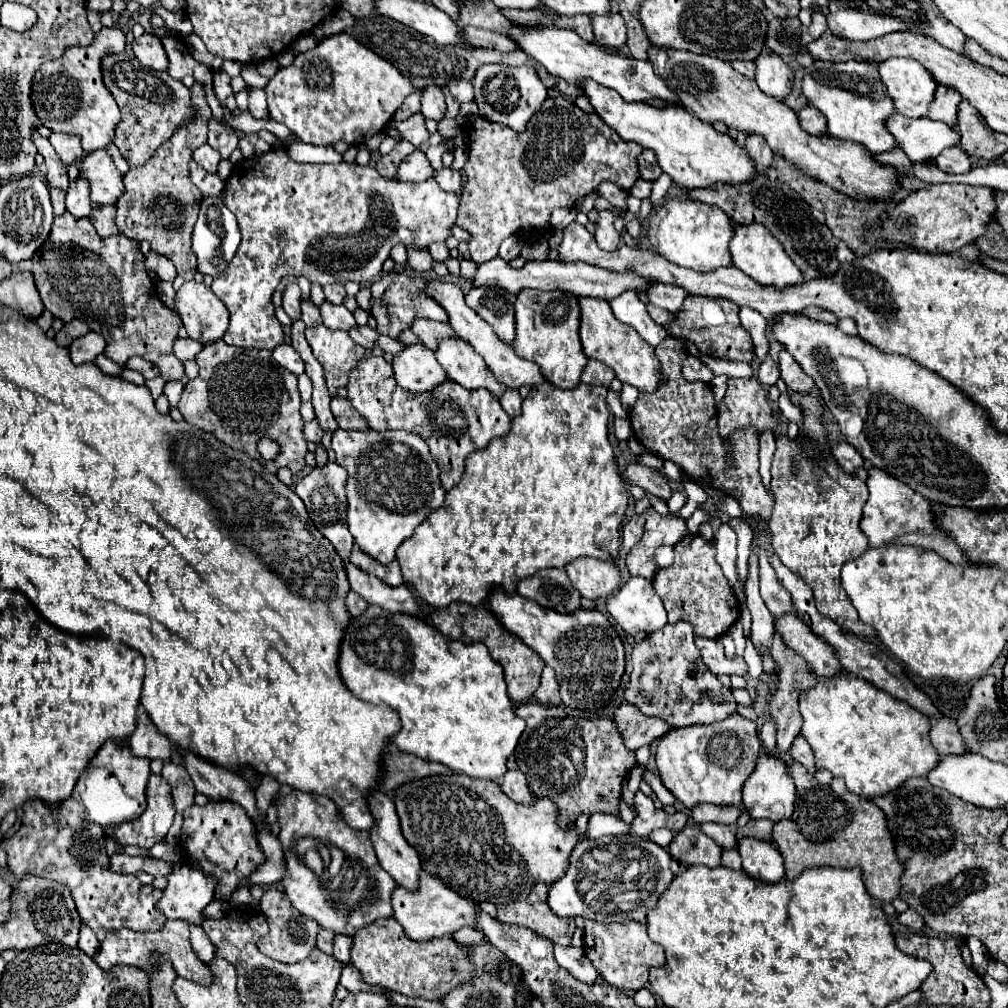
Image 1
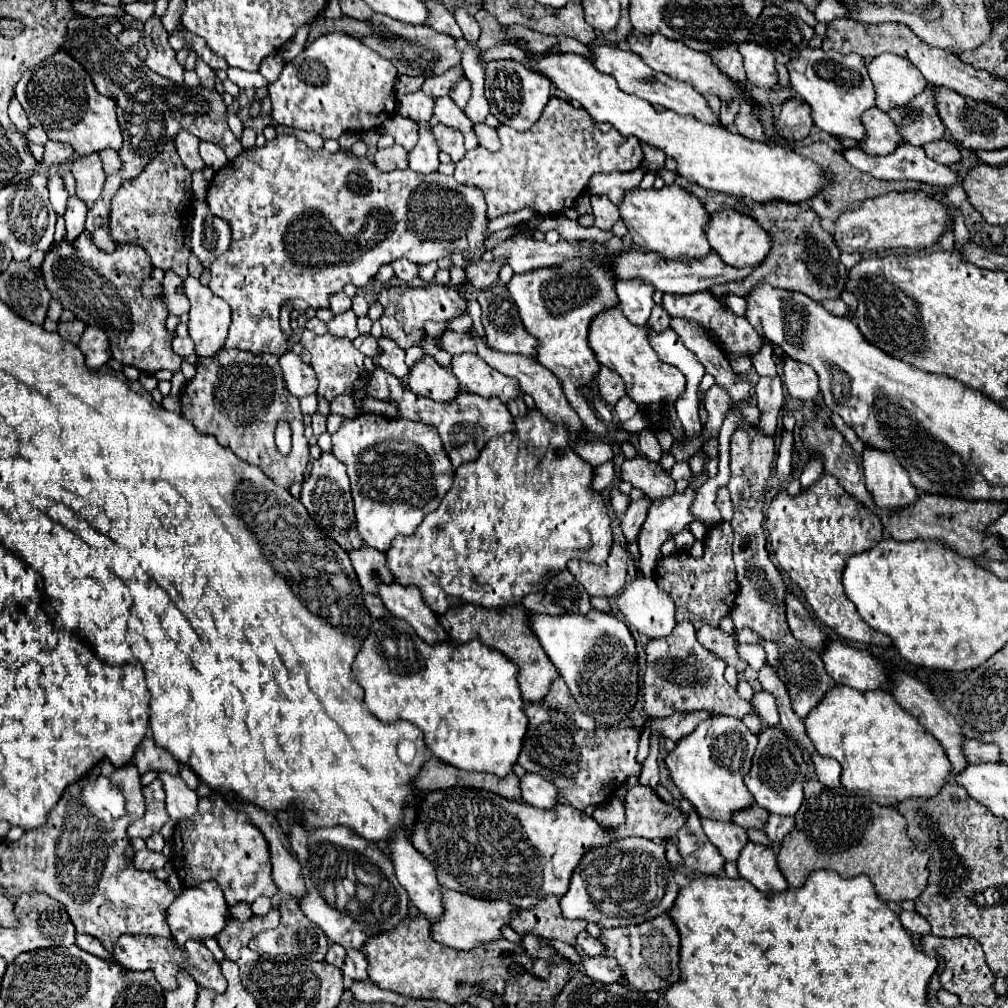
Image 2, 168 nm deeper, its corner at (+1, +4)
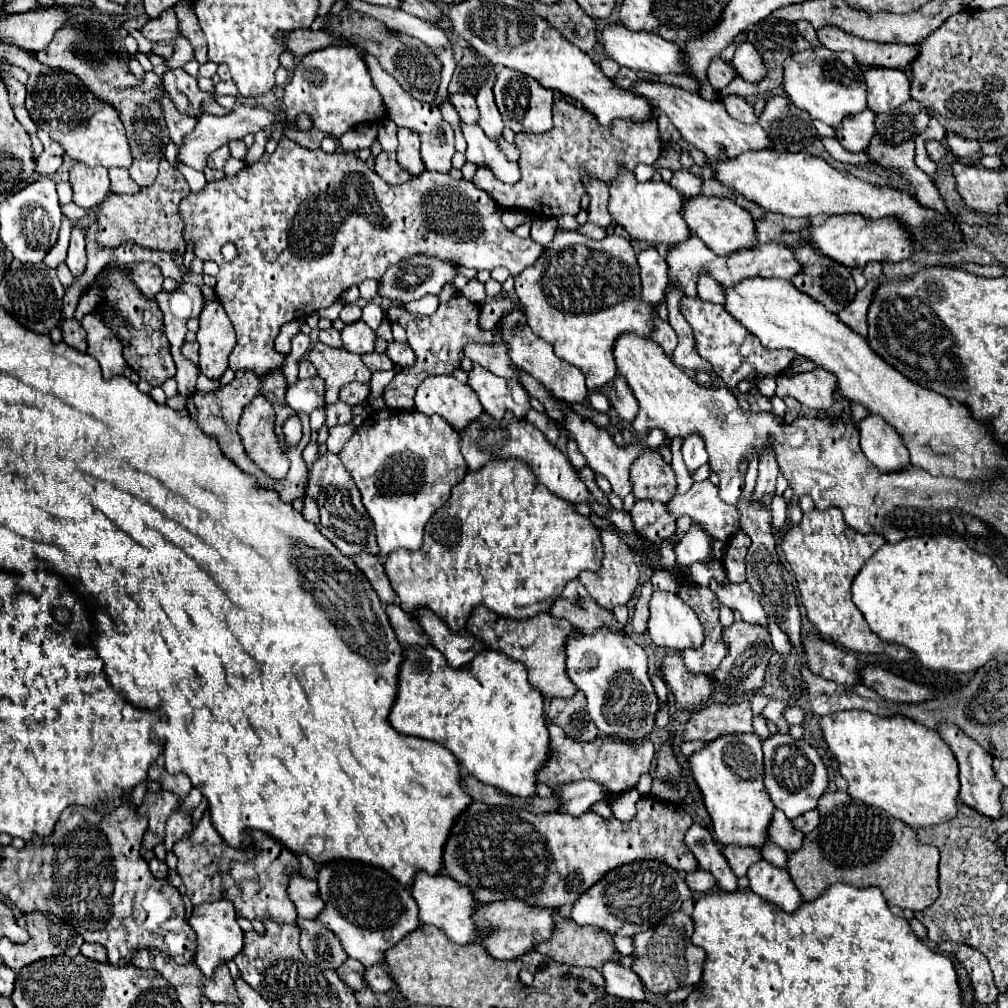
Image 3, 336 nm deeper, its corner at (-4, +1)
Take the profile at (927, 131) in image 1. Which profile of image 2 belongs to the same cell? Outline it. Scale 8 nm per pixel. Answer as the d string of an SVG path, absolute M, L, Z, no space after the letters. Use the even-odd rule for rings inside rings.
M871 107L869 111L865 111L863 123L867 129L865 141L859 143L863 151L873 155L889 155L889 151L895 151L903 143L897 125L885 111Z

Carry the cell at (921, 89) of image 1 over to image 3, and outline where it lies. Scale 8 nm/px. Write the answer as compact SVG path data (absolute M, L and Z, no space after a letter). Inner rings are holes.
M868 68L864 70L866 100L872 112L886 112L910 100L910 82L902 70L896 68Z

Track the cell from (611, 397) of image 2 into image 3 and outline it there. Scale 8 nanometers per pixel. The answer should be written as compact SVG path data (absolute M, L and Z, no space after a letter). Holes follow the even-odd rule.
M616 376L614 386L612 386L608 398L610 398L612 408L618 412L618 416L622 420L632 422L636 418L636 414L638 414L638 402L636 402L630 386L626 384L626 380L622 376Z

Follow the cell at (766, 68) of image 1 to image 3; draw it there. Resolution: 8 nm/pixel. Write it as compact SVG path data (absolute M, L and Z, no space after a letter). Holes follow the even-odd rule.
M742 42L736 48L732 64L734 64L738 76L752 84L760 82L762 74L766 74L766 68L762 66L762 58L758 58L758 52L754 50L754 46L750 46L750 42Z

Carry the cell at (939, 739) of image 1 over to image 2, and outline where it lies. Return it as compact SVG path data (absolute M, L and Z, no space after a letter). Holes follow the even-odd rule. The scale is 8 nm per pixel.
M965 739L963 745L963 755L969 763L983 763L983 761L999 761L999 751L993 743L981 743L977 739Z

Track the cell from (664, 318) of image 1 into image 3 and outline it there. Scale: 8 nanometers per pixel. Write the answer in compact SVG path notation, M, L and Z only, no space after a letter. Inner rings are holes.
M656 318L656 330L654 330L654 334L650 338L662 346L666 356L670 356L674 352L674 348L676 348L676 334L674 334L672 326L668 322L660 320L660 318Z

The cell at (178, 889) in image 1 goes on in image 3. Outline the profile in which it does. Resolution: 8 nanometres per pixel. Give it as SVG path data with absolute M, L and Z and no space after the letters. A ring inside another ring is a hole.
M218 900L218 902L210 902L206 906L194 908L194 916L190 918L190 926L198 936L198 950L196 950L196 960L194 962L206 978L212 978L212 974L218 966L226 964L228 960L234 960L242 952L244 932L236 922L234 906L230 902Z

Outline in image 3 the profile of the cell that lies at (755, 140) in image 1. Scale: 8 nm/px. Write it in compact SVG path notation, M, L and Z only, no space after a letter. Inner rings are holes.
M736 94L724 96L722 104L724 104L726 112L728 112L732 118L736 118L736 120L740 120L740 122L746 122L746 124L756 122L756 114L754 114L752 106L748 106L742 96L736 96Z

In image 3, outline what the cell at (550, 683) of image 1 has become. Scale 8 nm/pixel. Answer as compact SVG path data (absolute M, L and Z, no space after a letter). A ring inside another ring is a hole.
M580 690L572 698L554 698L548 708L548 720L578 742L590 742L598 736L598 728L586 712L586 698Z

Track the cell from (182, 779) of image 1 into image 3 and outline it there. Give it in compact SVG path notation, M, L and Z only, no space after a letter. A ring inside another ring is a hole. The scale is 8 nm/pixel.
M176 810L168 822L166 822L166 838L164 838L164 846L168 852L172 852L172 846L182 840L188 838L192 832L192 824L190 824L190 816L184 816L182 810Z

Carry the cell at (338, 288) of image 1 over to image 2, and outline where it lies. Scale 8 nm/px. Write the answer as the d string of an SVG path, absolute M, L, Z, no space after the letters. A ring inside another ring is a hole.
M339 291L329 297L329 305L331 305L333 313L345 313L351 309L351 299L343 291Z

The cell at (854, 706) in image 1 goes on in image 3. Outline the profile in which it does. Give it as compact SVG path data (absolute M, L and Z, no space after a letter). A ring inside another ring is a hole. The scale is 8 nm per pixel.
M862 710L824 716L820 718L820 728L824 732L824 740L840 762L840 774L848 782L848 794L852 798L862 800L868 806L884 808L888 814L912 828L944 824L958 814L958 762L936 730L918 726L918 722L910 722L910 718L874 718L874 714L866 714Z

